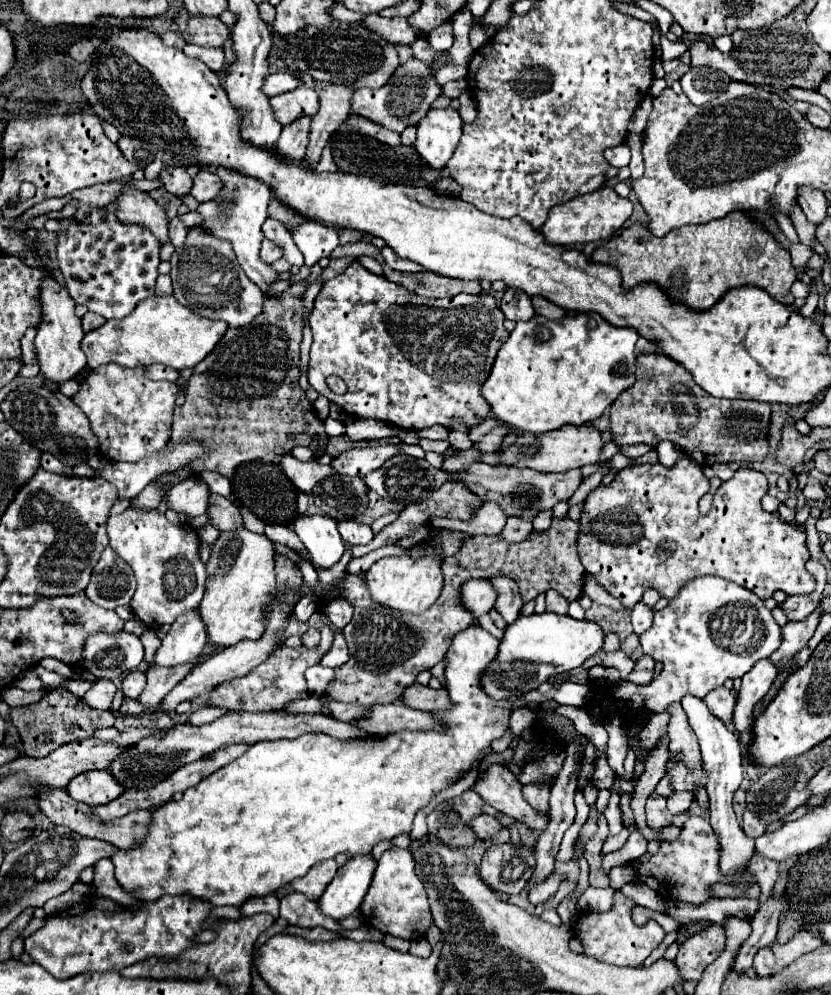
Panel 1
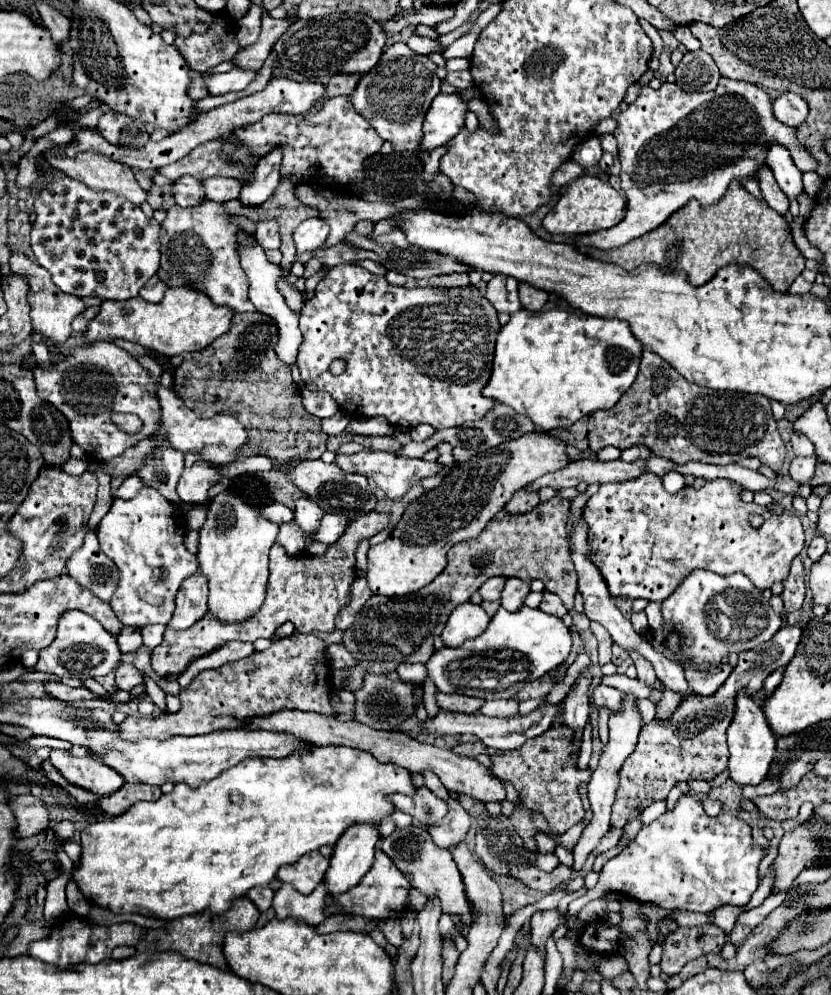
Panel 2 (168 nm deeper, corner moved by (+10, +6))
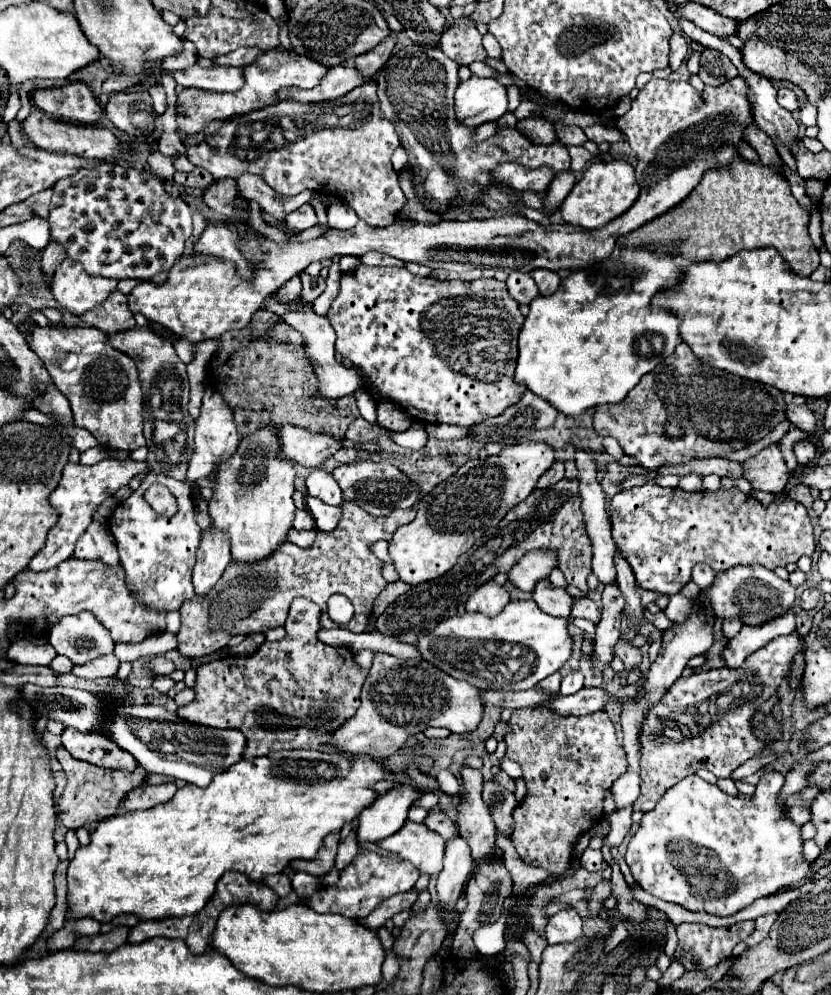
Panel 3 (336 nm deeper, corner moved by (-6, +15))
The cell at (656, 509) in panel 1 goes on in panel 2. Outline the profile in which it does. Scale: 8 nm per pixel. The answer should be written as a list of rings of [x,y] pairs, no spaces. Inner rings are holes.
[[[644,472],[628,482],[608,482],[602,484],[596,494],[592,494],[582,510],[582,516],[588,524],[588,546],[594,552],[590,560],[600,570],[612,598],[646,598],[652,602],[662,602],[672,594],[672,590],[682,582],[686,574],[696,568],[712,570],[720,576],[742,572],[758,590],[770,588],[774,582],[784,582],[790,574],[790,564],[796,554],[804,548],[804,528],[796,514],[772,514],[758,504],[746,504],[740,494],[742,486],[734,482],[712,480],[702,488],[684,486],[680,492],[670,494],[664,490],[662,480],[652,472]],[[760,514],[764,524],[754,528],[750,516]]]

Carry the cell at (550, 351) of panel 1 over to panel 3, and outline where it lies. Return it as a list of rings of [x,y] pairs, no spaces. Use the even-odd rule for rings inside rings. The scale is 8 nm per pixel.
[[[640,245],[640,247],[622,247],[620,249],[620,257],[608,257],[606,261],[602,263],[596,263],[590,268],[579,269],[572,271],[566,279],[562,279],[560,286],[556,293],[548,295],[548,297],[542,297],[538,295],[532,303],[530,303],[530,313],[522,325],[522,331],[520,331],[520,337],[518,337],[518,349],[520,349],[520,355],[518,355],[518,367],[516,367],[516,375],[514,379],[520,381],[520,383],[526,383],[528,389],[532,389],[538,397],[546,399],[548,403],[552,403],[558,411],[566,413],[566,415],[580,415],[582,411],[590,409],[590,407],[598,407],[598,405],[604,405],[604,403],[620,403],[624,401],[624,397],[628,395],[628,391],[632,387],[636,387],[636,383],[640,381],[642,375],[650,373],[660,361],[664,361],[666,357],[670,357],[676,349],[678,343],[682,343],[680,335],[678,335],[678,325],[680,325],[680,317],[668,309],[662,309],[658,305],[652,305],[652,297],[660,291],[668,291],[668,289],[678,289],[684,281],[684,267],[690,265],[692,261],[688,259],[680,259],[672,247],[666,247],[666,245]]]

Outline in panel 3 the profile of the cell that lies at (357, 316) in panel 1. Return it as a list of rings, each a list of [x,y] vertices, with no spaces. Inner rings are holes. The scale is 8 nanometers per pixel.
[[[362,265],[354,273],[344,273],[340,279],[340,293],[334,299],[328,315],[326,315],[336,331],[336,351],[348,359],[354,367],[358,367],[372,389],[376,389],[380,395],[396,401],[404,411],[418,423],[446,423],[446,425],[478,425],[488,417],[496,417],[504,413],[506,407],[520,401],[520,397],[526,391],[526,385],[520,385],[514,381],[514,369],[518,359],[518,333],[524,323],[524,315],[518,309],[518,303],[510,297],[506,283],[496,279],[476,279],[476,281],[438,281],[432,277],[418,277],[412,275],[408,269],[396,269],[396,267],[368,267]]]

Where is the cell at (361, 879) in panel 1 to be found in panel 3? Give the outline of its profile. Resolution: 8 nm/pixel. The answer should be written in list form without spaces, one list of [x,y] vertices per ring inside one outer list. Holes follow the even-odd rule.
[[[396,785],[392,787],[388,793],[384,795],[378,795],[376,801],[364,809],[360,813],[360,819],[358,819],[358,841],[370,841],[370,843],[376,843],[388,835],[394,835],[406,821],[408,817],[408,809],[414,805],[414,801],[420,797],[420,793],[416,793],[416,789],[408,789],[408,785]]]

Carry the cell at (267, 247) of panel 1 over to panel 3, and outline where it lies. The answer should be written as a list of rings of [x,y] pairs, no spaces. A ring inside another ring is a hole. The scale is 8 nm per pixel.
[[[306,203],[306,205],[302,205],[302,207],[296,209],[296,211],[292,211],[292,213],[286,217],[286,225],[288,225],[290,231],[304,231],[304,229],[308,229],[308,227],[318,225],[318,217],[316,217],[312,205]]]

